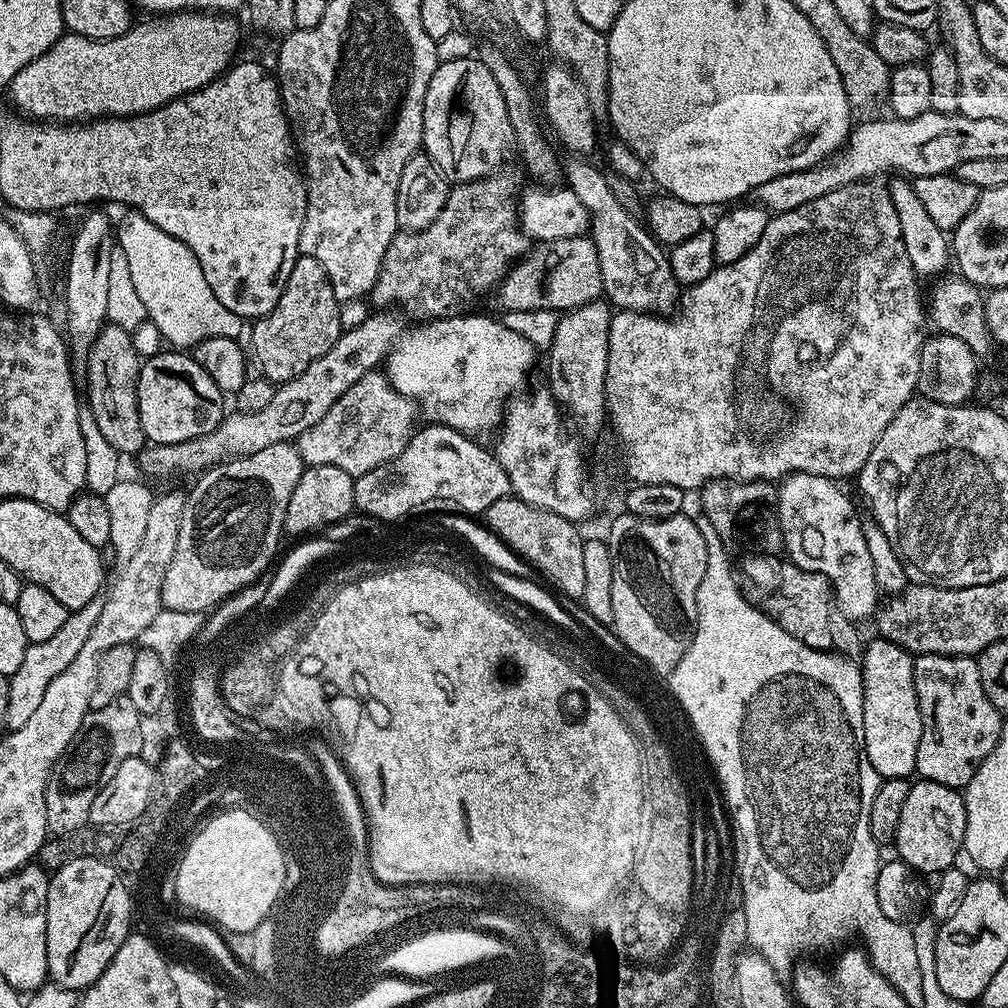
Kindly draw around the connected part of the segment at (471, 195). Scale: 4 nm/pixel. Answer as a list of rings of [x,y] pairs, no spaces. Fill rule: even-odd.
[[[489,174],[479,180],[471,180],[465,184],[456,184],[446,198],[446,206],[442,206],[442,214],[430,222],[420,232],[397,231],[395,238],[386,250],[386,258],[382,258],[382,266],[378,270],[376,285],[372,287],[370,300],[380,310],[388,310],[395,306],[405,308],[420,318],[443,318],[463,313],[479,296],[495,289],[508,273],[513,263],[528,251],[530,241],[520,231],[514,219],[514,201],[518,196],[516,180],[512,176]]]

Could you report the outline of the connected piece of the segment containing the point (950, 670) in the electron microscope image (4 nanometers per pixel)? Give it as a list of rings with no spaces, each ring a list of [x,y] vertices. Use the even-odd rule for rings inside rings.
[[[926,654],[913,659],[914,686],[922,714],[922,742],[918,742],[915,775],[963,790],[978,766],[998,742],[1002,718],[982,690],[978,666],[971,656]]]

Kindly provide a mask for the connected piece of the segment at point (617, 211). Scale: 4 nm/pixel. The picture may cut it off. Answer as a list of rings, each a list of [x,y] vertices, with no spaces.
[[[584,158],[569,161],[563,165],[562,176],[568,189],[578,194],[578,202],[582,202],[592,216],[590,238],[598,250],[603,295],[608,304],[626,312],[671,313],[682,299],[682,288],[672,276],[669,253],[647,227],[641,221],[639,224],[632,217],[633,213],[614,198],[614,190],[610,190],[605,173],[600,173]]]

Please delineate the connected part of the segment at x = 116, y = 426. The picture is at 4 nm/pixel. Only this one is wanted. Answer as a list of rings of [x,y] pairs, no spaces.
[[[109,322],[101,328],[98,338],[94,338],[92,348],[88,351],[86,361],[86,367],[88,367],[88,400],[86,396],[86,407],[94,414],[94,422],[98,422],[98,430],[102,430],[106,442],[110,442],[110,446],[114,446],[114,450],[121,454],[139,453],[146,444],[142,430],[142,418],[138,418],[138,378],[140,377],[141,363],[142,357],[134,348],[132,333]]]

